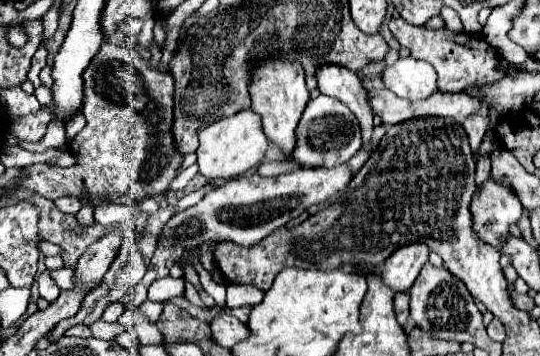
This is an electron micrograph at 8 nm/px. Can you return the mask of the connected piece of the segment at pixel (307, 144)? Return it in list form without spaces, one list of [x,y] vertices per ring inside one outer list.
[[[328,95],[308,101],[308,107],[298,123],[298,149],[294,149],[294,161],[306,167],[338,167],[346,163],[360,147],[358,121],[342,101]]]

